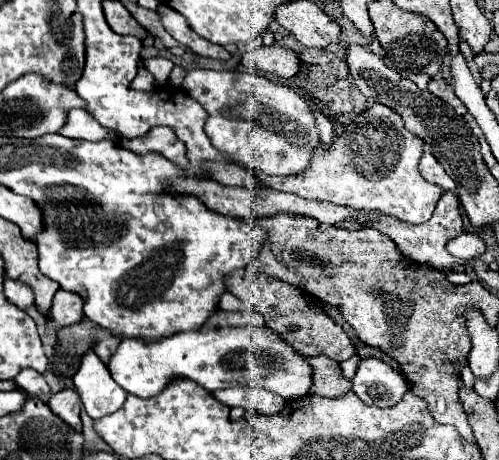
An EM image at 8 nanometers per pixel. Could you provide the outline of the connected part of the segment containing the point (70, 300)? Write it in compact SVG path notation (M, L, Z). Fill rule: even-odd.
M58 290L52 300L52 310L48 316L48 324L58 330L62 326L72 326L82 320L82 298L68 290Z

